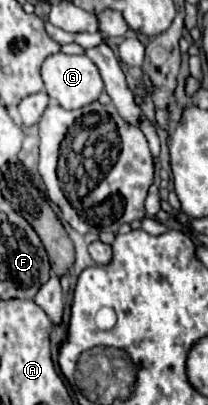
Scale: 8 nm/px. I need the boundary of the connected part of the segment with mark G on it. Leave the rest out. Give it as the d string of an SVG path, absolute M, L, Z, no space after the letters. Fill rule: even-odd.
M55 53L45 59L45 63L41 67L41 77L45 81L47 95L51 99L55 99L63 109L81 109L81 107L93 103L103 91L103 81L101 81L99 69L87 55Z

